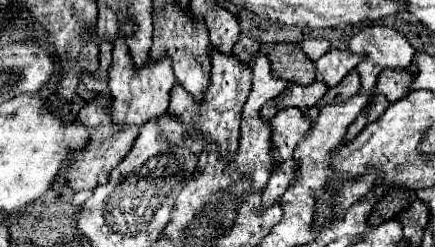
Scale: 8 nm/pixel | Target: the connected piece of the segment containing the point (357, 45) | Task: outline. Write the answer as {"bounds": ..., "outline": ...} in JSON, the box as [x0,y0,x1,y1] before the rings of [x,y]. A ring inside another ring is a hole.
{"bounds":[349,26,415,92],"outline":[[[367,26],[357,32],[351,42],[349,50],[355,54],[363,54],[359,66],[355,68],[361,76],[363,92],[373,92],[377,76],[391,68],[391,70],[405,70],[415,54],[411,44],[405,36],[397,34],[393,28],[387,26]]]}

